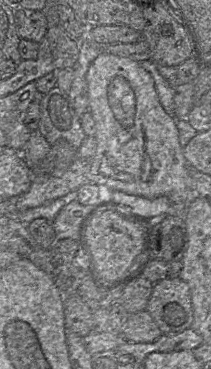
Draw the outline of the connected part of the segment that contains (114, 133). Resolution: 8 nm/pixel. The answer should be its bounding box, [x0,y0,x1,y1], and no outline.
[85,52,194,216]

